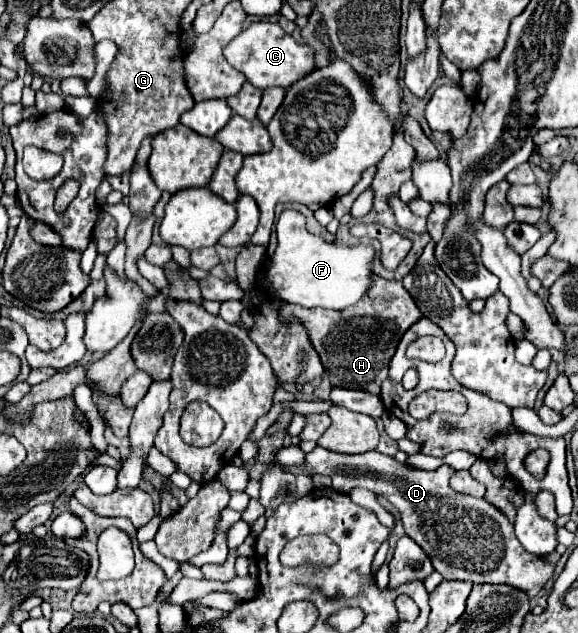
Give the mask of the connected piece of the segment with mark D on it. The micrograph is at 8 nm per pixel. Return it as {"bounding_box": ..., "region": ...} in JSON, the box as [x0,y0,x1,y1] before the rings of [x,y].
{"bounding_box":[281,446,561,598],"region":[[[317,446],[311,454],[305,454],[305,462],[301,466],[281,464],[281,470],[295,476],[329,476],[333,480],[333,488],[345,494],[351,490],[351,486],[361,486],[375,492],[379,498],[387,498],[401,514],[405,534],[425,550],[433,562],[433,568],[445,580],[509,584],[525,590],[529,598],[533,598],[553,576],[561,558],[559,552],[541,558],[537,558],[537,554],[529,554],[521,542],[517,542],[513,524],[499,508],[485,498],[459,494],[449,486],[455,470],[447,464],[439,466],[437,470],[419,470],[381,452],[349,456]]]}

